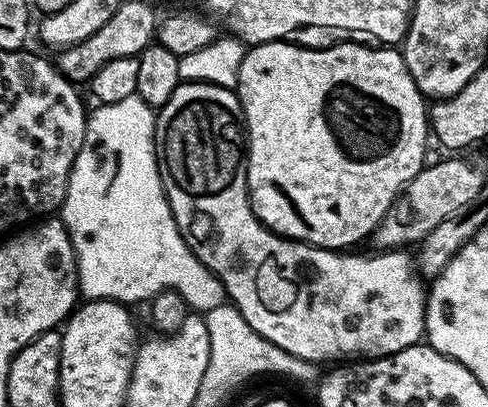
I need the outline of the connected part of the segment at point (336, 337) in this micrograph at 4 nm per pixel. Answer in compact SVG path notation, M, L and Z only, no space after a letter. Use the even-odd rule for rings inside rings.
M183 81L173 91L169 103L158 110L155 118L155 158L159 164L159 174L163 180L163 190L171 208L173 219L179 228L179 234L193 251L193 255L214 277L223 284L223 292L229 298L239 313L269 343L281 347L289 355L302 361L320 363L319 361L335 361L331 363L347 363L352 359L370 359L373 357L387 357L391 353L401 351L410 345L420 344L425 330L425 311L427 310L427 293L413 260L407 251L371 251L368 257L362 257L359 251L336 251L320 249L317 245L307 245L303 241L293 241L290 237L281 237L271 229L266 229L257 219L251 209L251 196L247 194L247 130L243 120L243 108L239 102L239 95L235 89L226 89L214 85L211 81Z

